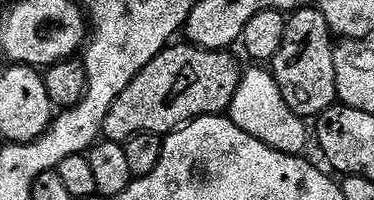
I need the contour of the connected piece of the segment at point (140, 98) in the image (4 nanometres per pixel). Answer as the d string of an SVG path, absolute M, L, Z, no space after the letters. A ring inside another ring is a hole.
M191 44L176 45L169 45L161 54L154 56L154 60L150 60L150 64L146 64L136 74L135 80L114 100L103 127L102 134L107 141L123 144L135 134L167 136L172 131L179 130L181 126L195 122L197 118L204 118L207 114L223 115L231 107L234 92L238 92L242 73L242 66L231 58L231 53L222 50L203 50L202 47Z

